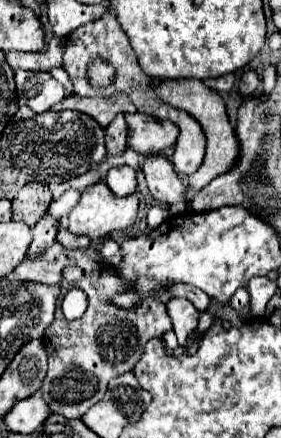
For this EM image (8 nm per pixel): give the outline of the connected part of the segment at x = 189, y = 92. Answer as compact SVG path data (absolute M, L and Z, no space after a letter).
M151 79L153 87L155 87L155 95L165 103L171 105L175 109L181 109L185 113L191 113L191 117L201 125L205 137L207 137L207 153L205 153L205 161L203 165L189 175L189 191L195 193L199 189L203 189L209 181L213 181L215 177L227 173L231 167L237 165L241 149L239 149L239 139L235 137L235 129L229 123L227 117L227 109L223 99L219 97L219 93L215 93L213 89L207 89L203 85L203 81L199 79L175 79L175 81L167 81L167 79Z

